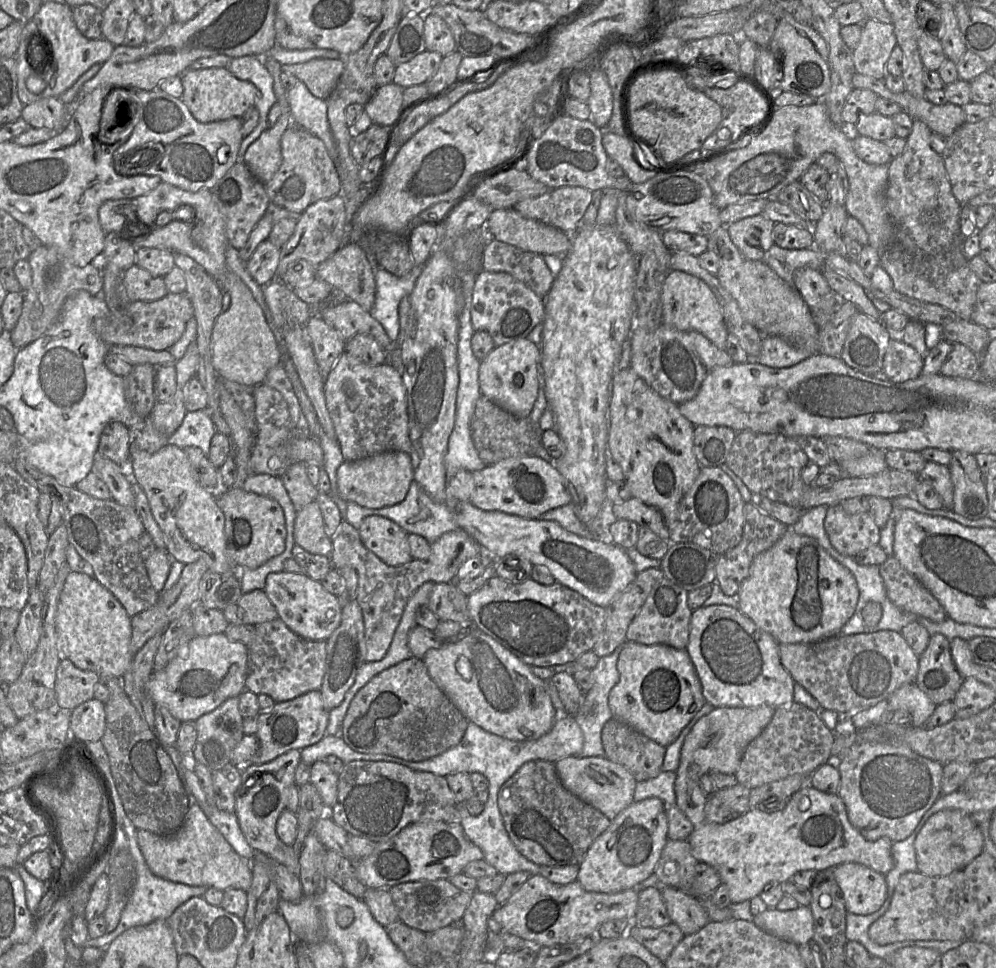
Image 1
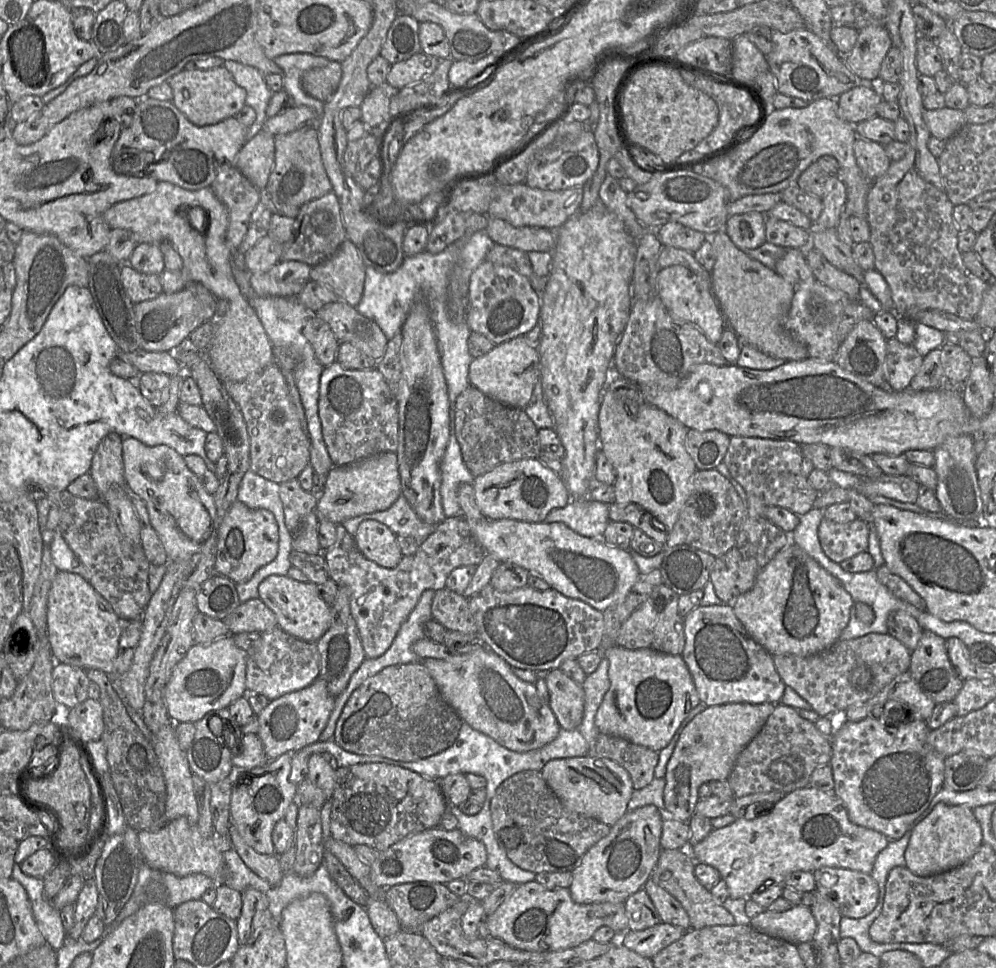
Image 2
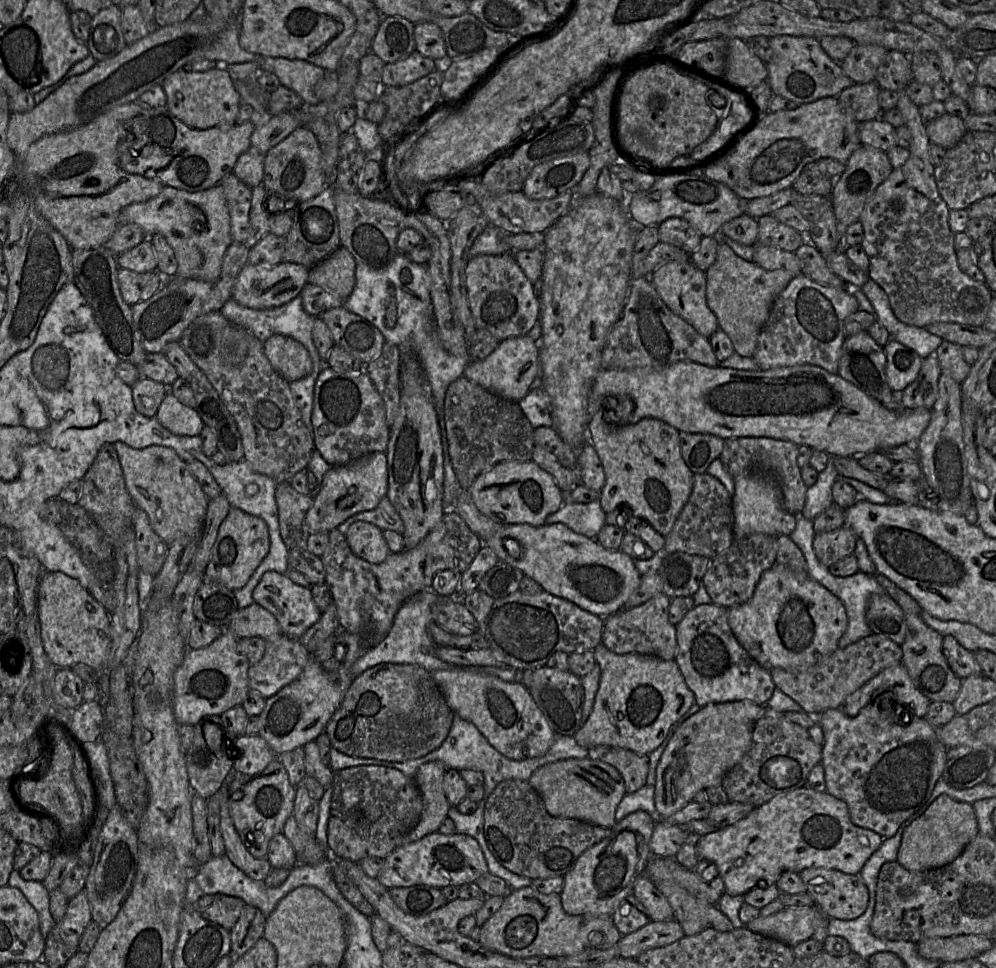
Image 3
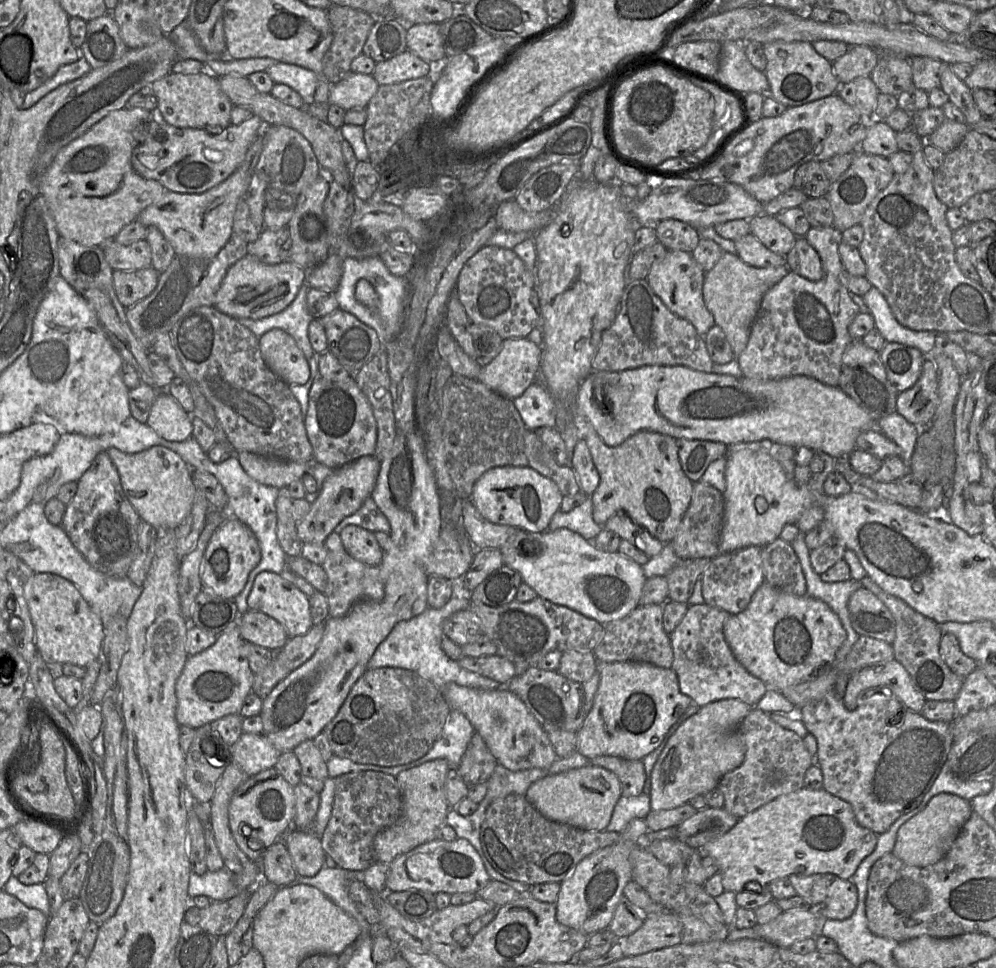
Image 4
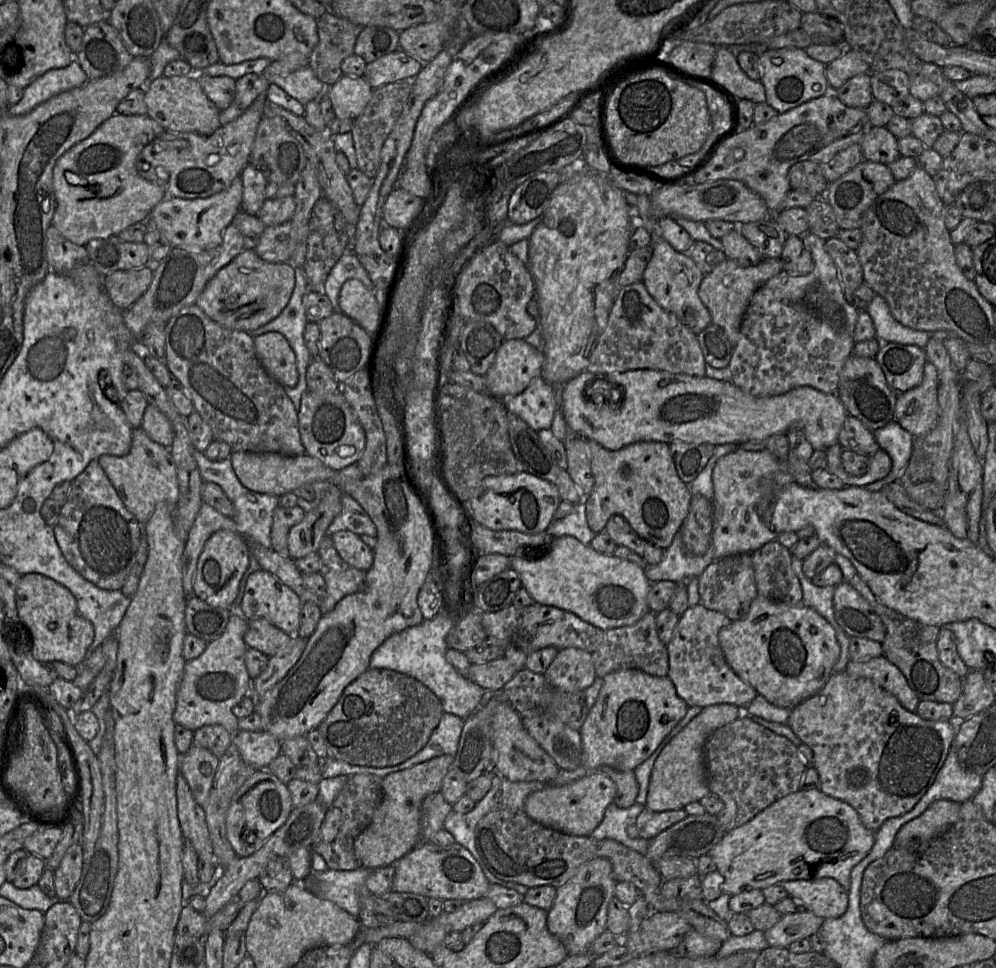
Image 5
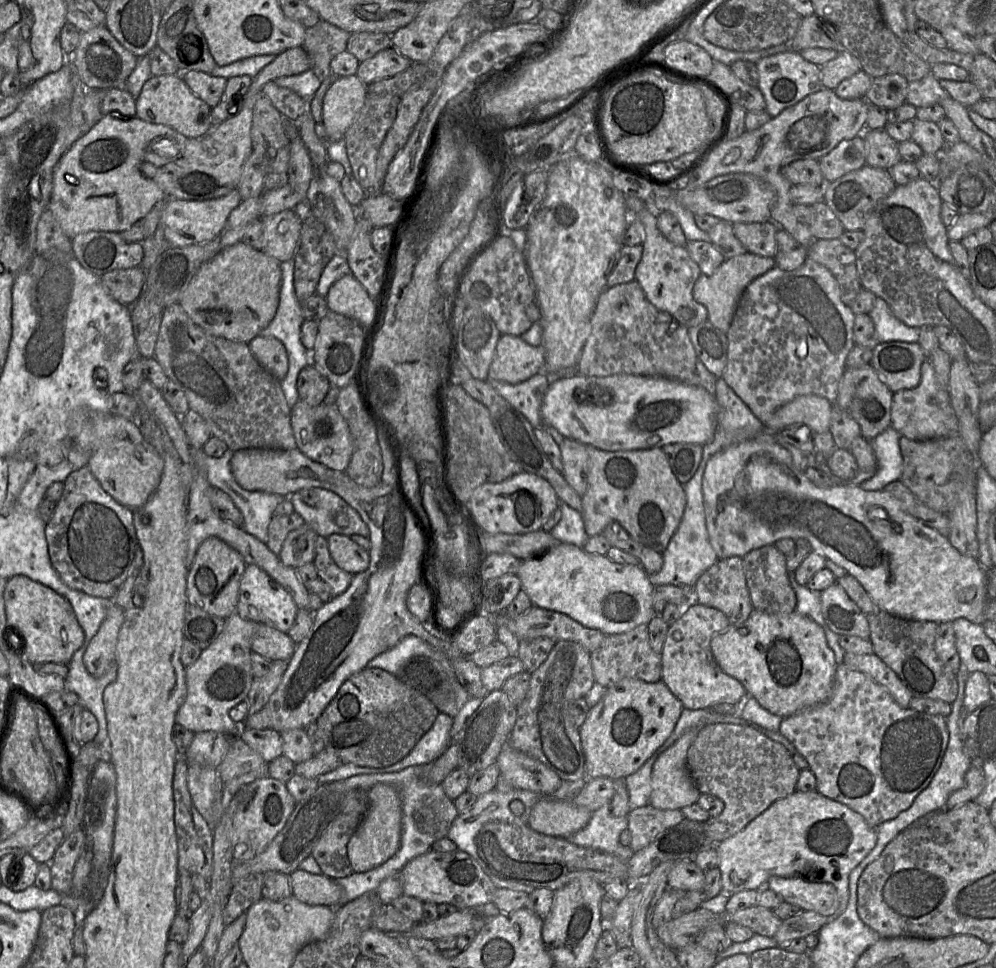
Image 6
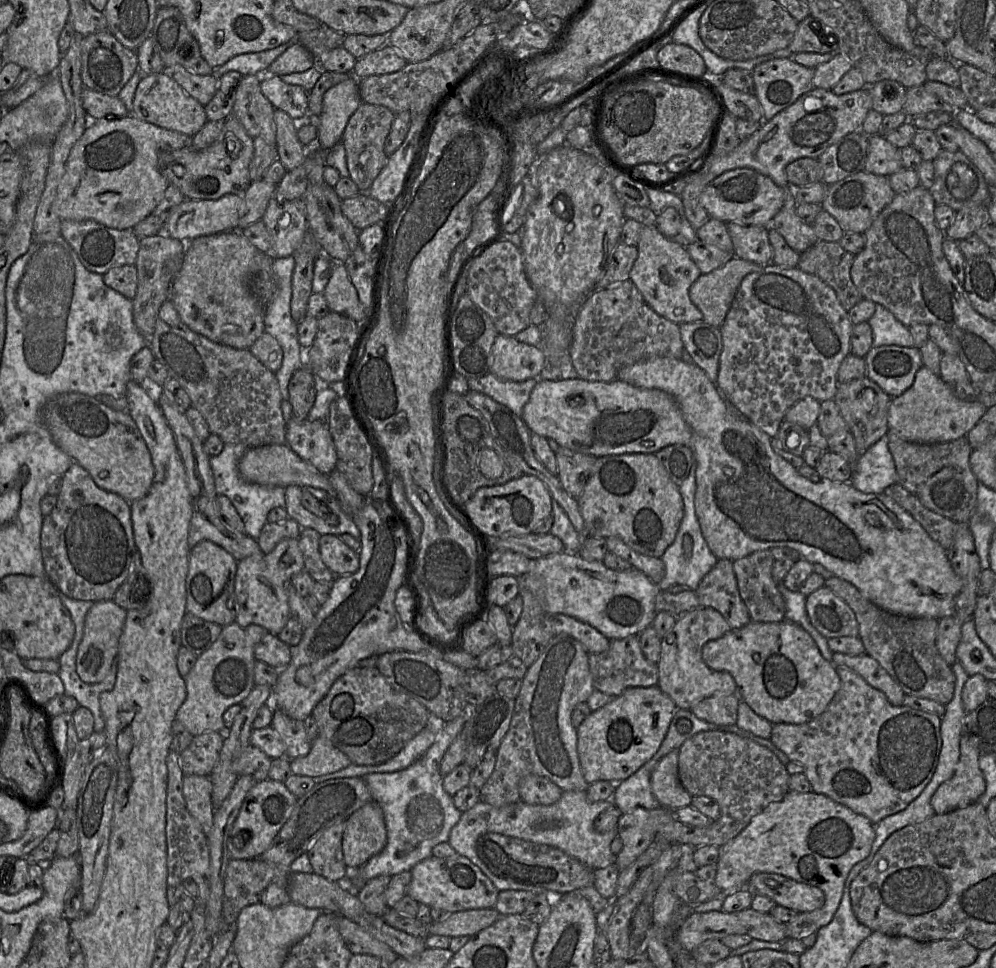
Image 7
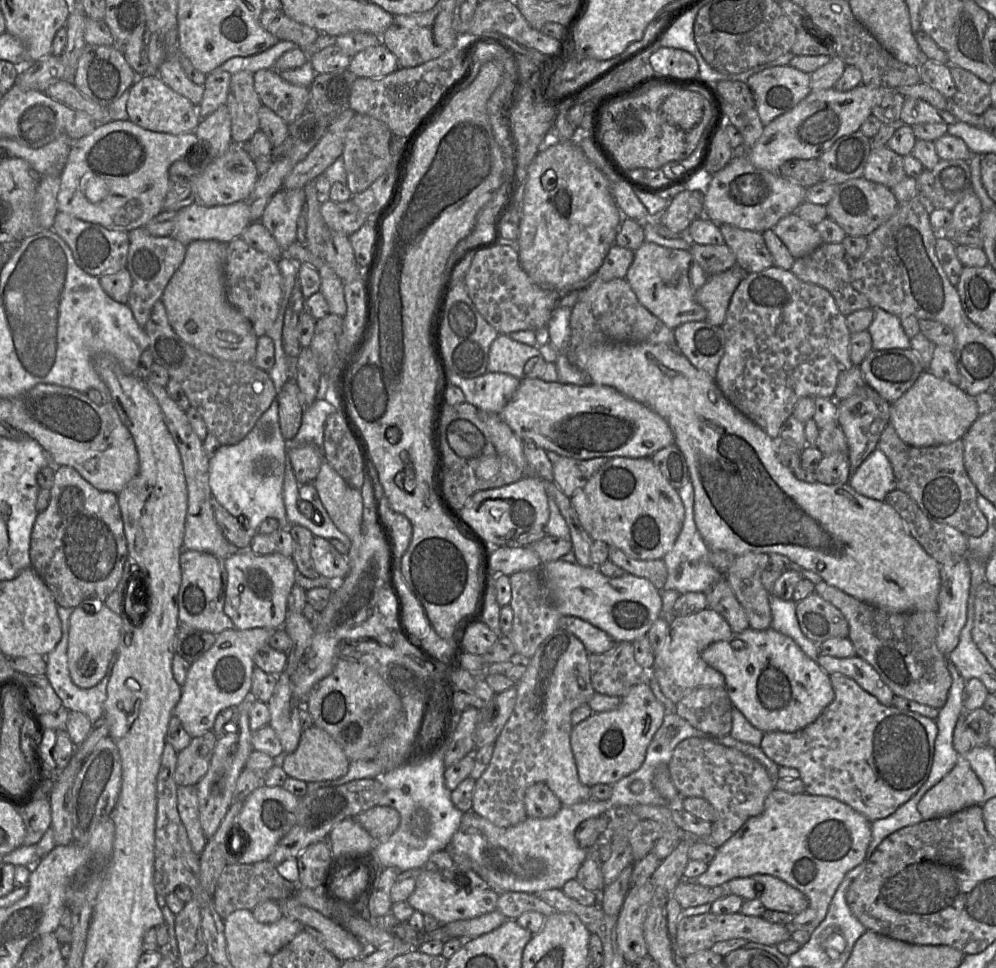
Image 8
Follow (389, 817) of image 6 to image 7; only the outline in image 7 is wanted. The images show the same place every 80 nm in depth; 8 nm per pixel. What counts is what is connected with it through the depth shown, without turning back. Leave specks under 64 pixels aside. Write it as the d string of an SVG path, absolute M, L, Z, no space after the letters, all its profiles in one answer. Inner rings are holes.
M370 801L345 821L342 853L350 872L359 870L371 857L379 854L387 843L387 830L382 808Z

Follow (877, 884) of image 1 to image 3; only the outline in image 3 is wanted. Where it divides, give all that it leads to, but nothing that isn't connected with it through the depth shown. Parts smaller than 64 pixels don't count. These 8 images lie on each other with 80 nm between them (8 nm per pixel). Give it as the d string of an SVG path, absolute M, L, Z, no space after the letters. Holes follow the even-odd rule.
M807 868L798 873L814 903L829 918L852 920L862 915L869 901L869 892L862 877L858 874L846 874L839 870L825 868Z

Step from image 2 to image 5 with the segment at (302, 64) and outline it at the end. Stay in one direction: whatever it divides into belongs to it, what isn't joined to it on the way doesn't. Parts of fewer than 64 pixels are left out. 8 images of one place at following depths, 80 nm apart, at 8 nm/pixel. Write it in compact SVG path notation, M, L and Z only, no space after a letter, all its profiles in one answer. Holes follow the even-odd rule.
M309 66L285 76L277 76L271 83L276 84L304 106L324 88L324 82L317 78Z

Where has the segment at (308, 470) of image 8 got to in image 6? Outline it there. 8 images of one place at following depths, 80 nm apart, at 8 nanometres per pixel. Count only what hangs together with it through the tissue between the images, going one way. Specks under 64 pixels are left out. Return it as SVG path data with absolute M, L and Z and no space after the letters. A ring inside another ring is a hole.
M298 401L291 407L291 427L297 444L296 448L304 455L333 470L346 470L354 451L354 444L347 422L334 404L321 403L310 406L303 401Z

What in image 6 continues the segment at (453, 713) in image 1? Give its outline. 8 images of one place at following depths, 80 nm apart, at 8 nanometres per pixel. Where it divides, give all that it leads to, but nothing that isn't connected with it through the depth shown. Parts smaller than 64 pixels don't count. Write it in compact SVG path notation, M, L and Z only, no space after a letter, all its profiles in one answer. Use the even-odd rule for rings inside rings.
M364 668L351 675L339 688L336 695L317 718L318 728L325 747L331 749L345 764L372 768L391 766L415 747L429 731L440 713L425 695L402 683L396 675L380 668Z

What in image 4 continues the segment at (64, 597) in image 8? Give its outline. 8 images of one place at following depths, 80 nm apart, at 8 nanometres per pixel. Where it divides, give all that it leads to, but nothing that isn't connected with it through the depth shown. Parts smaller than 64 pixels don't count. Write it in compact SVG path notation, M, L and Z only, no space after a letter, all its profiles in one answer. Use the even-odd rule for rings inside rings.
M104 451L77 481L77 491L66 505L60 526L94 569L110 578L125 578L136 555L140 521L122 489L115 465Z

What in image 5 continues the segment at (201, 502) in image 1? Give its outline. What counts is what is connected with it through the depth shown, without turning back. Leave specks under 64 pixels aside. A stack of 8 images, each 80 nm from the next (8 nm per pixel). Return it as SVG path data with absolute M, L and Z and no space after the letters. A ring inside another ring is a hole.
M142 427L133 428L131 448L127 455L105 454L97 460L125 507L135 515L141 525L150 519L159 502L177 506L177 469L170 448L153 441Z

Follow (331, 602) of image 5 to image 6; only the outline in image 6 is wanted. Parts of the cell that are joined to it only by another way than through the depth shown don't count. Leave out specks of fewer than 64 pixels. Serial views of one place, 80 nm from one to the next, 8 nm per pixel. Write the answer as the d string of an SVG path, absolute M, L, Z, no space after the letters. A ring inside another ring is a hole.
M320 535L315 541L313 563L317 569L318 577L329 585L331 597L336 597L347 590L354 575L342 570L335 563L330 555L327 538Z

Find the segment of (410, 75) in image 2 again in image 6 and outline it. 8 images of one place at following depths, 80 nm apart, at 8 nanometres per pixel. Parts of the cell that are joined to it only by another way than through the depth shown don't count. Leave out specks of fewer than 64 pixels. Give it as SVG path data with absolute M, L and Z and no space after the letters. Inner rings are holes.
M391 46L381 50L373 57L360 62L356 76L364 84L369 85L406 70L412 63L410 59L401 55Z

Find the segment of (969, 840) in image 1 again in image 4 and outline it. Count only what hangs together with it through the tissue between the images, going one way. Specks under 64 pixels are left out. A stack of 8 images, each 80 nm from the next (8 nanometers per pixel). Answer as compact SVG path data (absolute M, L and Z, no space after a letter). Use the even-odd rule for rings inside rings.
M949 793L936 795L922 812L899 828L892 853L910 866L926 867L935 864L948 852L972 812L968 800Z

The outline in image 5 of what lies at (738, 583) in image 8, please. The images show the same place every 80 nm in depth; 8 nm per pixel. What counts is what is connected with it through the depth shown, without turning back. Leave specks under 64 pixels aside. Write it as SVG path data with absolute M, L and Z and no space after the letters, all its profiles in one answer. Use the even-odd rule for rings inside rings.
M776 539L751 553L757 595L796 606L802 602L800 580L792 568L792 553Z

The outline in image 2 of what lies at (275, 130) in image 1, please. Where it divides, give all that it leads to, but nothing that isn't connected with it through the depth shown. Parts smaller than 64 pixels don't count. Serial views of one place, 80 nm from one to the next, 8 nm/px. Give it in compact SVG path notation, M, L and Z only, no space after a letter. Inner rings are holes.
M260 131L246 141L235 166L260 191L264 191L275 162L275 137Z

